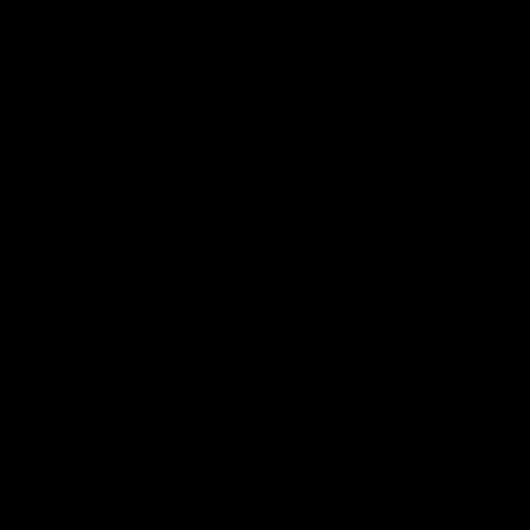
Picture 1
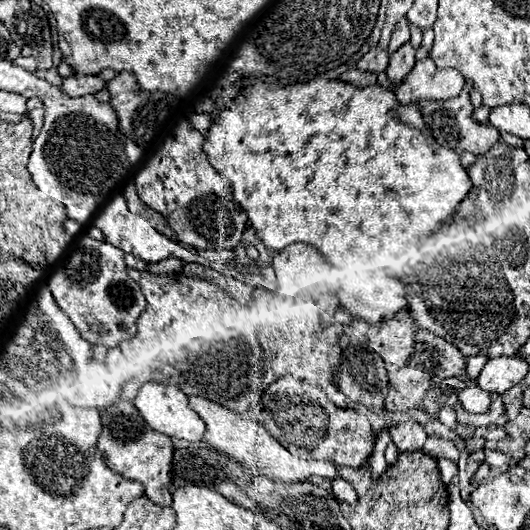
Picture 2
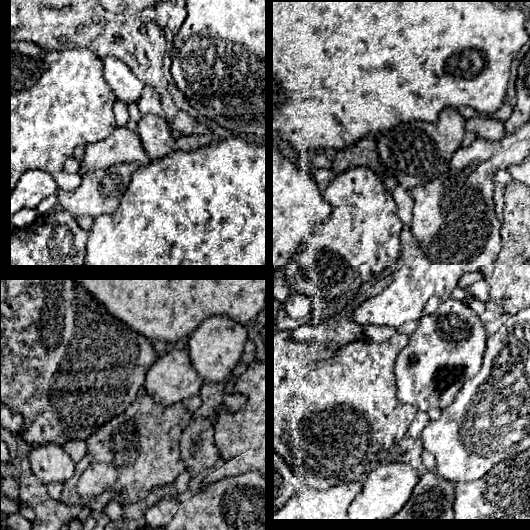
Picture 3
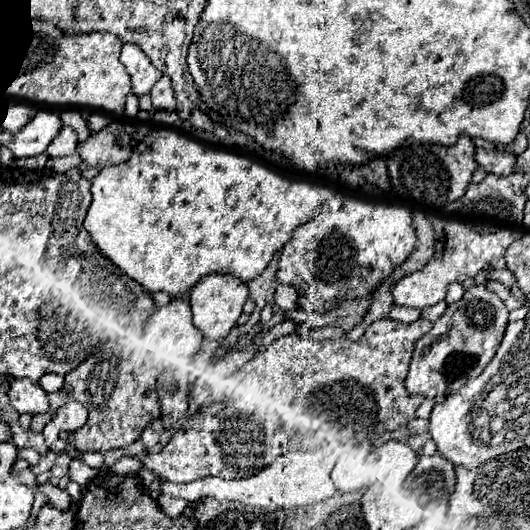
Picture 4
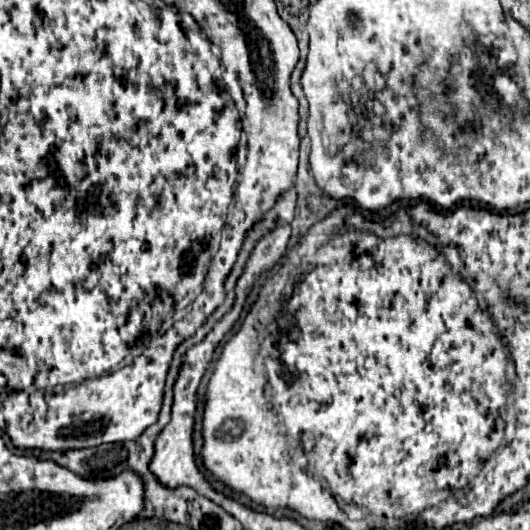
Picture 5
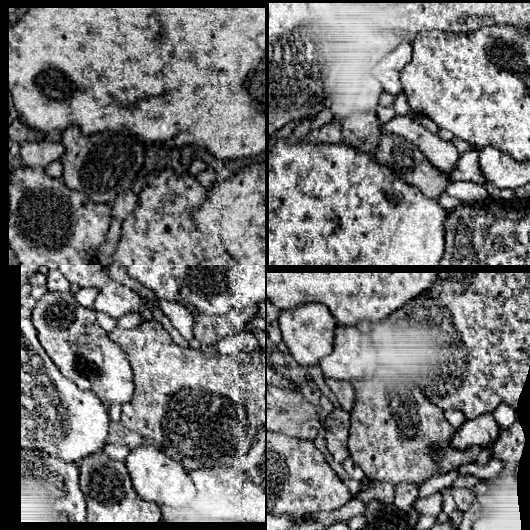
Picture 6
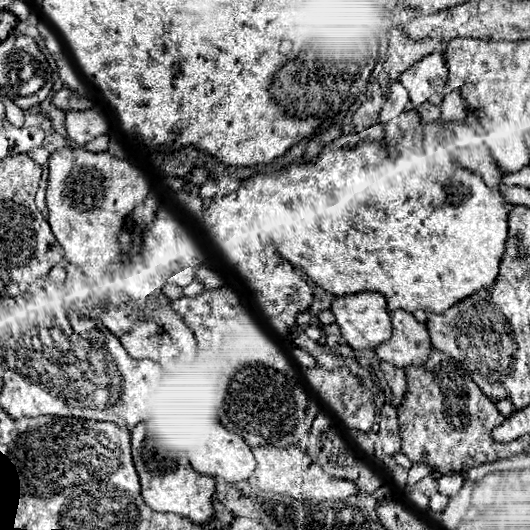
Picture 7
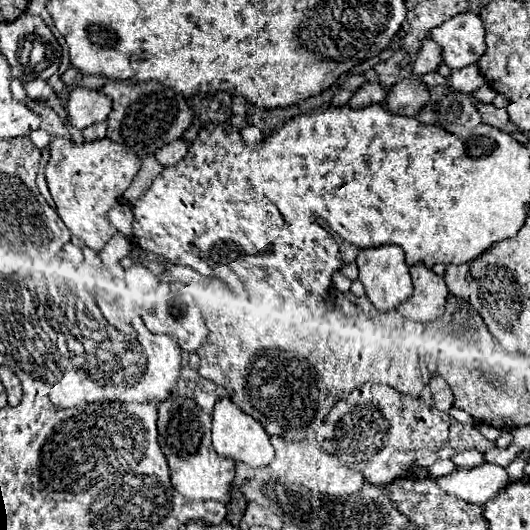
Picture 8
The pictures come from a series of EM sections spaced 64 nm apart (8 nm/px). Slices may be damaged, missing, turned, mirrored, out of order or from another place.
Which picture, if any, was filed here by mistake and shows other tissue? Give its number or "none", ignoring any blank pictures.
5

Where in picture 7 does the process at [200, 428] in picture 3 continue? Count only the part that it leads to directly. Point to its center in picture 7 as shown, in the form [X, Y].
[390, 425]

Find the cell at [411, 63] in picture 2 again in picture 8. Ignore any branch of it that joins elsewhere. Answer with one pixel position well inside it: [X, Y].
[408, 97]

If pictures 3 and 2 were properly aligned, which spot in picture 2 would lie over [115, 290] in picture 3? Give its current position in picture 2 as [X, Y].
[425, 215]

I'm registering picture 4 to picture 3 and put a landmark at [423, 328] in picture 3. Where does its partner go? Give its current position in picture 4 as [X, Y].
[442, 313]

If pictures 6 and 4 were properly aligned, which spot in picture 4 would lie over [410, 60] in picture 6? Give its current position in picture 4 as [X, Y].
[120, 62]

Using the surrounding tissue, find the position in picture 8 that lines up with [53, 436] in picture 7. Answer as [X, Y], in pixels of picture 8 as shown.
[87, 428]

